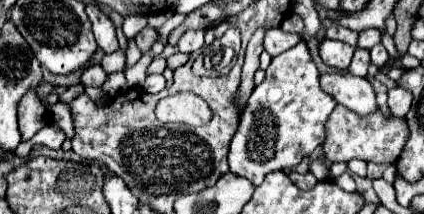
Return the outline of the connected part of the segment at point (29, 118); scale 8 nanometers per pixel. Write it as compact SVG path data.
M29 91L19 103L19 131L21 139L29 141L47 123L47 109L39 103L35 91Z

